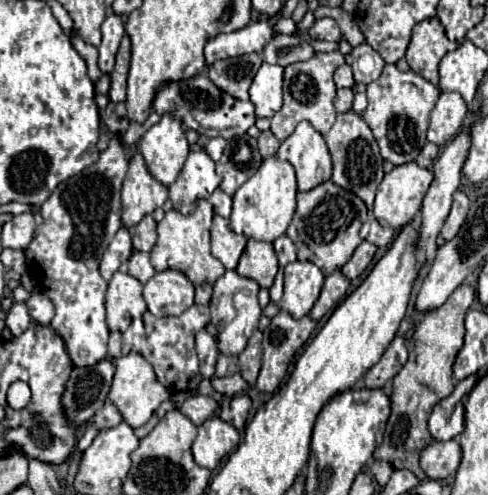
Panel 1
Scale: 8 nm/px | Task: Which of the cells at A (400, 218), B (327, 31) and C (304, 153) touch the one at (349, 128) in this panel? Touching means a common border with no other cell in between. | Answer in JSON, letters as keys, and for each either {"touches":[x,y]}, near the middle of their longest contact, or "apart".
{"A":{"touches":[376,191]},"B":"apart","C":{"touches":[330,155]}}

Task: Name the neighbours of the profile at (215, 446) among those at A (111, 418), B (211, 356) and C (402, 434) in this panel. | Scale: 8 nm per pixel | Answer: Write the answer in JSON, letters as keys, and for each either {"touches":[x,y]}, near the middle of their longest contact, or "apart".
{"A":"apart","B":"apart","C":"apart"}

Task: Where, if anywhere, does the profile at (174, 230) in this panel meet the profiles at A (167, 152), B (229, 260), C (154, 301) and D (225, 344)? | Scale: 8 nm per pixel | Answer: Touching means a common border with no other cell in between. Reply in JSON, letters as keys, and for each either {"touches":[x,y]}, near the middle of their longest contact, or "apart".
{"A":"apart","B":{"touches":[210,245]},"C":{"touches":[179,271]},"D":{"touches":[219,276]}}

